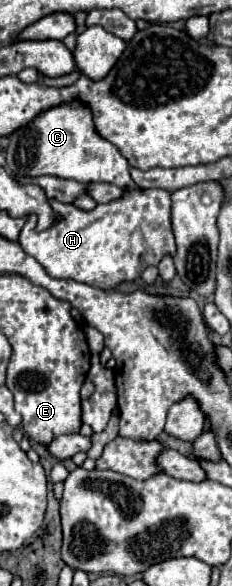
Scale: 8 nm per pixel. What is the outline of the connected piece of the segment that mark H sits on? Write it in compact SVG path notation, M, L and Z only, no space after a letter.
M125 191L121 199L97 205L93 211L83 211L55 199L51 199L51 207L59 215L59 221L47 231L37 233L37 221L35 217L29 217L19 233L19 245L55 279L73 279L113 291L121 281L133 281L145 267L157 265L165 253L175 253L169 191Z

